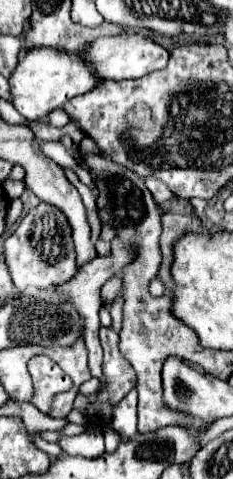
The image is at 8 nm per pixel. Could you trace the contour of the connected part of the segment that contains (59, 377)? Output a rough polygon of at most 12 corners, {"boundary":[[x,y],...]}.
{"boundary":[[45,355],[29,361],[35,385],[33,405],[47,413],[55,393],[71,379]]}

